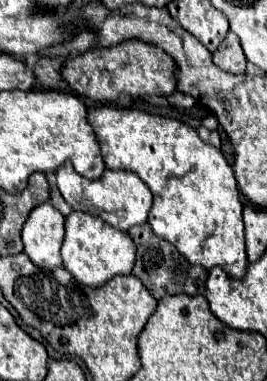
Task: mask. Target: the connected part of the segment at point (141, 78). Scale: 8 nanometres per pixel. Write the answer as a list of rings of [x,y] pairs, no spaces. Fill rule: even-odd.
[[[134,39],[122,41],[106,49],[100,47],[90,49],[72,59],[66,59],[62,67],[62,77],[78,95],[86,95],[88,99],[100,103],[116,101],[122,93],[130,97],[144,97],[144,95],[172,95],[176,91],[172,59],[156,45]]]

